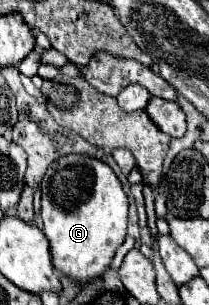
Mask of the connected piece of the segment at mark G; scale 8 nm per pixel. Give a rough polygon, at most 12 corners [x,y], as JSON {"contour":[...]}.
{"contour":[[77,155],[41,181],[55,269],[101,277],[125,241],[127,195]]}

